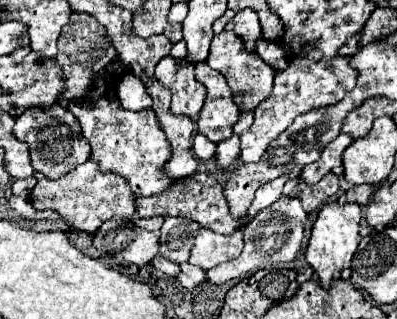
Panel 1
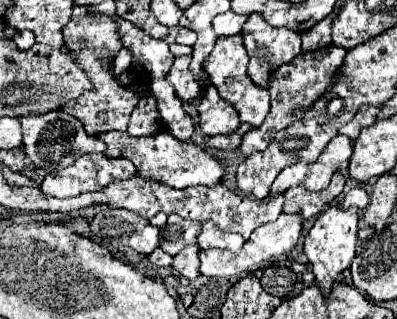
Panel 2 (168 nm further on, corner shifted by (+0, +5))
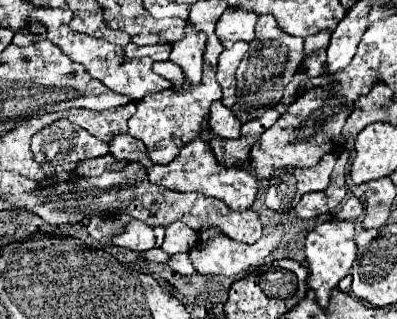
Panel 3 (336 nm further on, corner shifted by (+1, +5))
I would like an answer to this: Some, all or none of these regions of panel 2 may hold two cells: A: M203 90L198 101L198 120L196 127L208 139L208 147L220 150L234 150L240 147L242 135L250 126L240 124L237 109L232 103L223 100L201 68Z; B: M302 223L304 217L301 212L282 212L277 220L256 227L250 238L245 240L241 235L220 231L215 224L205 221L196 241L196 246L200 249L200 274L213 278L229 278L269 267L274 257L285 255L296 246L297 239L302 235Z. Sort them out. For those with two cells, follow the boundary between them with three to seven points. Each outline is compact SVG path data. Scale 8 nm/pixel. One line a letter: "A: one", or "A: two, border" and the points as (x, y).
A: two, border (239, 123), (238, 127), (231, 133), (219, 133), (212, 135), (208, 139)
B: two, border (245, 240), (236, 253), (215, 249), (200, 250)

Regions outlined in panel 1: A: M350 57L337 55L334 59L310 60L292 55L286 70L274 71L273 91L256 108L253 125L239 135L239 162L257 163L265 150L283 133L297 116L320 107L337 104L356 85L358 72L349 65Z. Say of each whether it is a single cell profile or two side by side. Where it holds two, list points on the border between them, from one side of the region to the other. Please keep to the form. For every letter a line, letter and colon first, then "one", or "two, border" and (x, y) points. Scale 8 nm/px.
A: one

